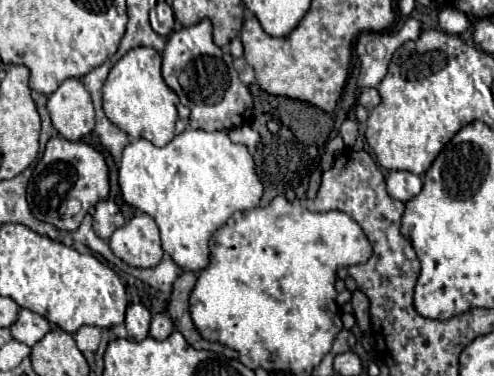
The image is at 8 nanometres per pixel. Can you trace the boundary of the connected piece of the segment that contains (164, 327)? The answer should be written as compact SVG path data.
M160 312L152 318L152 326L150 326L150 336L156 340L164 340L172 334L174 330L174 322L166 312Z

